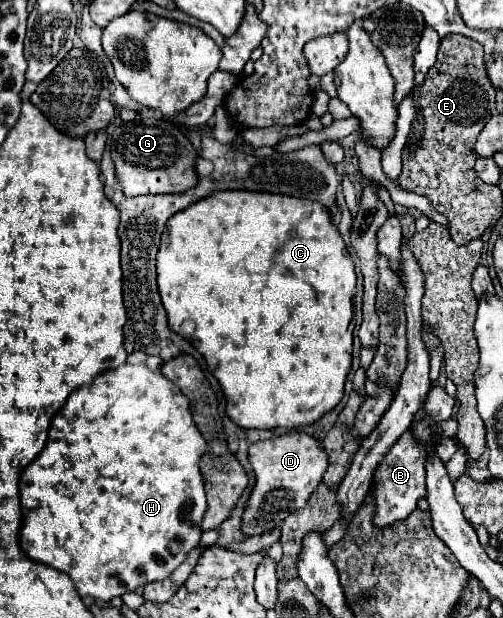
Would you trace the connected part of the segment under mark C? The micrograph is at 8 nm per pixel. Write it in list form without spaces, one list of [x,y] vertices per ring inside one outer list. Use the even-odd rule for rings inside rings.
[[[224,190],[214,192],[208,198],[194,202],[190,208],[172,216],[162,232],[162,242],[158,250],[158,292],[162,304],[168,312],[168,326],[182,334],[182,322],[192,320],[196,330],[188,336],[194,342],[194,348],[204,356],[208,370],[218,380],[226,396],[226,414],[240,428],[300,428],[318,422],[326,412],[330,412],[342,398],[344,380],[352,362],[353,333],[353,298],[356,294],[356,274],[354,262],[348,254],[348,248],[332,224],[330,214],[318,202],[300,200],[282,194],[262,194],[248,190]]]

